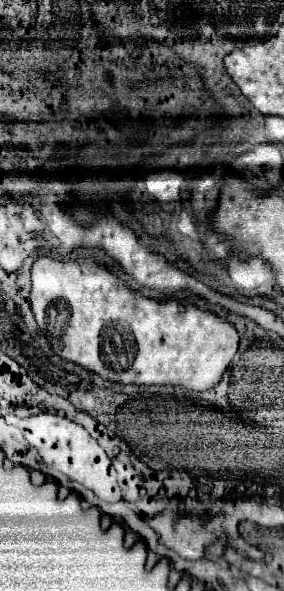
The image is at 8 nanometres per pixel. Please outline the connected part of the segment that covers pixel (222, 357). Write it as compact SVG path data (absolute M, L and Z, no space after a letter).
M46 258L50 264L50 280L44 280L44 266L32 266L32 312L38 328L48 336L52 352L62 360L74 362L104 380L116 384L154 386L170 384L194 392L212 390L238 350L238 332L232 324L204 312L192 304L178 302L156 302L130 292L126 286L116 286L118 278L112 276L104 266L92 260L68 260L58 262Z

